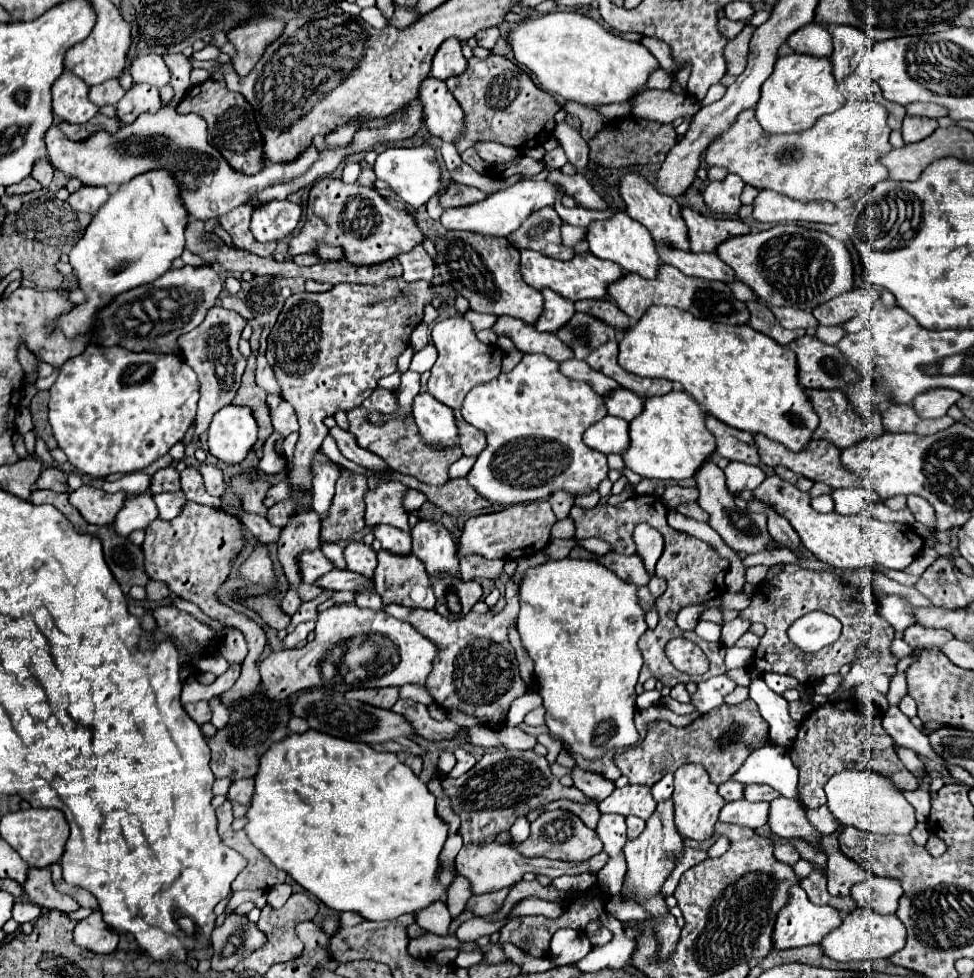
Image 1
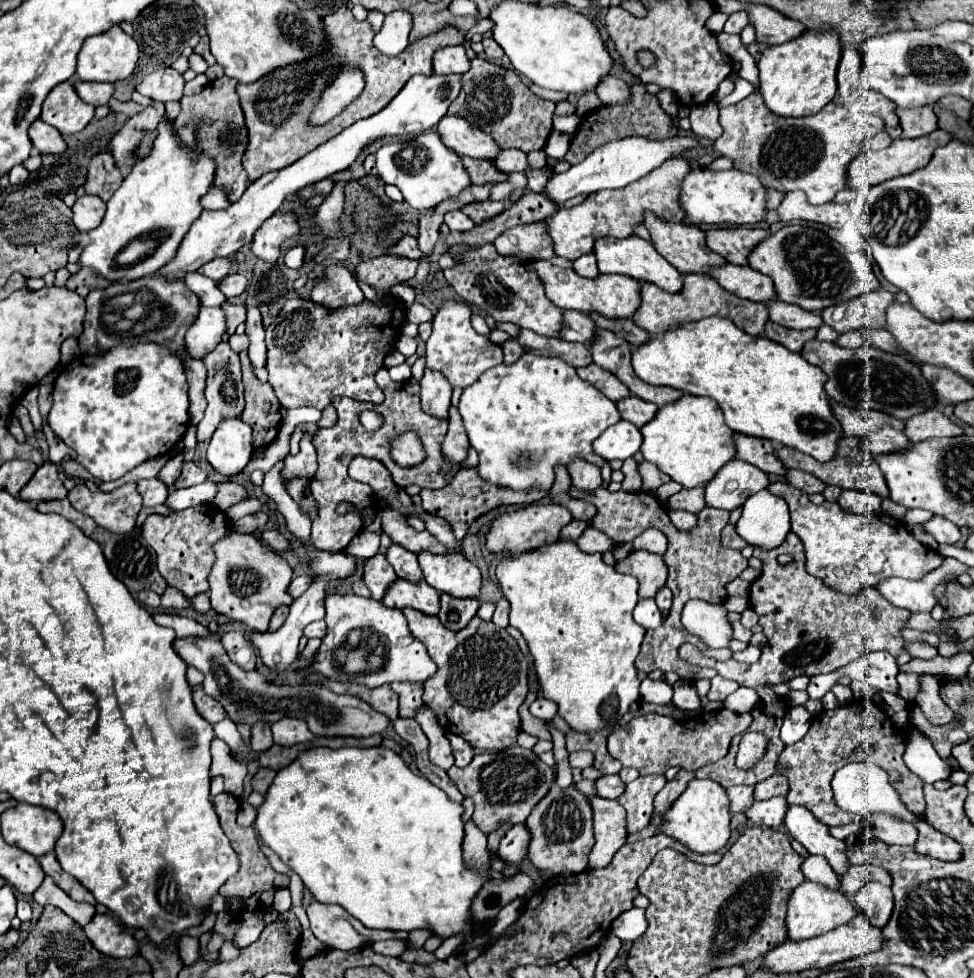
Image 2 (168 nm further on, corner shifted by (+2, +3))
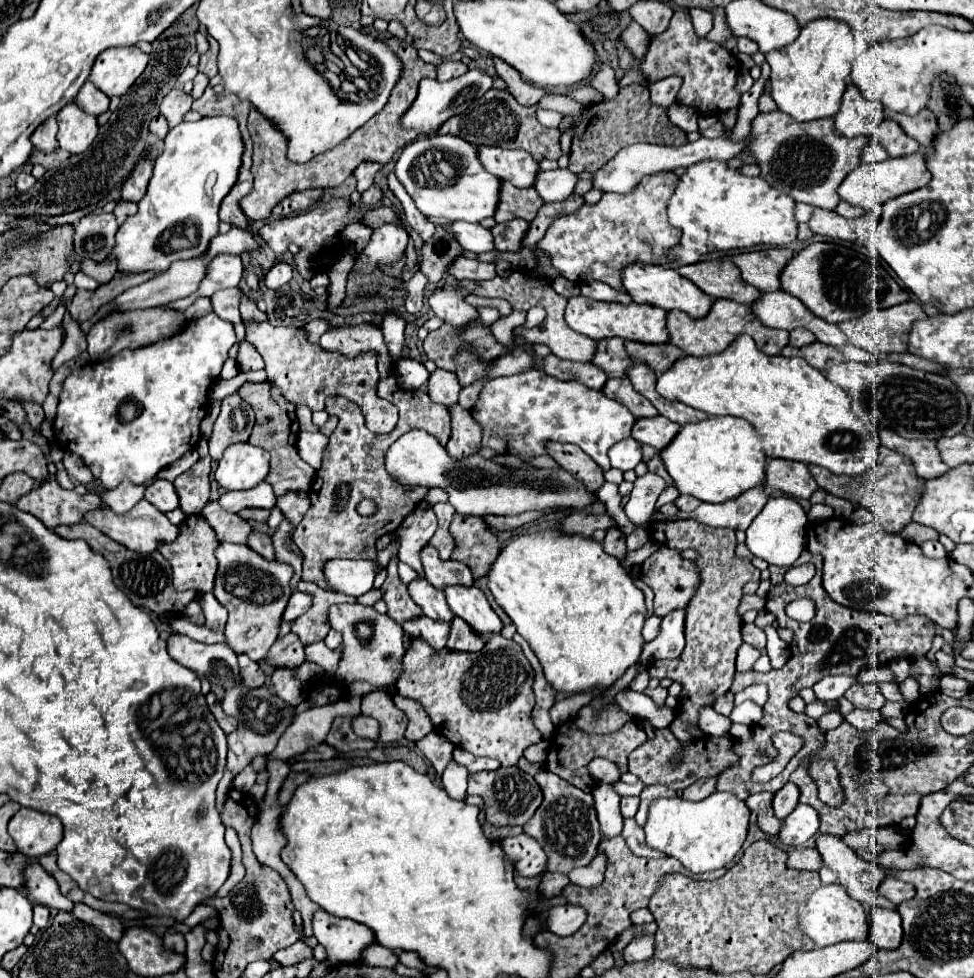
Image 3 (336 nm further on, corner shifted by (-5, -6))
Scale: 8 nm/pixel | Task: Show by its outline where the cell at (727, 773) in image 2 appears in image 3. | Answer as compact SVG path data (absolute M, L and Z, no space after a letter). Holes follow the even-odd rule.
M805 549L801 553L801 557L797 559L797 563L799 565L801 563L813 563L817 567L817 575L807 585L803 585L803 587L787 585L785 579L783 579L787 569L785 567L777 567L777 565L769 565L769 571L771 571L771 589L769 589L769 595L767 595L767 607L765 609L775 613L779 627L789 627L789 629L795 631L793 643L789 645L791 657L789 657L789 661L785 663L783 669L771 671L771 673L755 673L755 671L735 673L730 688L733 694L745 689L747 685L753 685L753 683L765 683L769 687L769 699L767 699L767 703L763 707L763 711L767 711L767 715L755 725L751 741L735 745L735 753L739 757L739 765L733 767L733 769L723 771L719 775L717 791L729 791L729 793L737 795L743 801L749 795L759 793L759 791L775 793L775 791L779 791L789 781L791 771L795 771L795 767L801 767L803 759L811 757L811 777L813 777L813 781L815 781L815 785L819 789L819 799L823 803L831 805L831 807L839 807L843 803L843 799L845 799L843 787L839 783L839 771L837 771L833 759L817 759L817 755L821 753L823 743L825 743L825 731L819 729L817 721L809 721L807 715L793 713L787 707L789 699L793 699L799 689L813 687L817 681L821 681L823 677L829 677L829 675L843 675L843 673L845 675L857 675L863 667L885 667L893 659L909 659L909 657L915 657L915 655L925 655L931 649L931 641L935 637L937 627L935 627L935 623L931 623L925 617L907 617L903 621L895 621L893 617L887 617L887 615L863 613L863 611L855 611L855 609L843 607L843 605L835 603L823 591L823 585L821 585L823 559L821 559L821 555L815 555L815 553ZM801 597L809 597L817 605L817 615L809 623L799 623L799 621L793 621L793 619L789 619L785 615L787 603L791 603L795 599L801 599ZM777 731L793 731L793 733L797 733L799 737L805 739L805 747L789 761L789 765L775 779L771 779L767 783L755 783L751 779L753 769L765 765L767 761L771 761L769 757L763 757L761 751L765 749L769 755L777 753L775 747L773 747L773 741L771 741L771 737Z

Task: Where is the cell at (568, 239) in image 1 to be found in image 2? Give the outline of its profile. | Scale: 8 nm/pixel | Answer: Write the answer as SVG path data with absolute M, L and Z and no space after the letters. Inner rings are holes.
M686 156L670 158L652 174L646 174L644 178L618 188L618 190L600 190L596 194L590 194L582 204L574 208L560 208L556 214L552 214L548 222L548 234L554 240L554 252L562 258L576 260L582 254L592 252L594 240L598 236L616 236L626 238L634 234L634 224L644 222L644 210L652 210L664 220L680 222L684 220L684 208L680 206L680 186L682 180L690 172L690 160Z

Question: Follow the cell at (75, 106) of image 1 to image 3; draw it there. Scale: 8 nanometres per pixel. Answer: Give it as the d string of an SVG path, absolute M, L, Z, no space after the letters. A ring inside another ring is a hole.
M75 103L65 105L57 113L57 121L59 121L59 133L57 133L59 149L65 149L71 155L79 155L87 151L87 147L97 137L95 115L81 111Z

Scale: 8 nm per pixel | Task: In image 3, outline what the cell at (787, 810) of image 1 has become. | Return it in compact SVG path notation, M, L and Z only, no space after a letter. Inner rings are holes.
M819 833L819 835L817 835L817 851L821 853L823 863L825 863L827 867L831 867L831 869L839 875L839 883L847 889L847 893L849 893L853 899L861 901L861 903L867 905L867 907L883 907L883 909L893 909L893 911L897 911L897 905L893 905L891 901L887 901L885 897L881 897L879 891L877 891L879 883L885 879L885 873L879 869L877 863L869 863L869 861L861 859L853 849L849 849L849 847L847 847L839 837L835 837L835 835L823 835L823 833Z

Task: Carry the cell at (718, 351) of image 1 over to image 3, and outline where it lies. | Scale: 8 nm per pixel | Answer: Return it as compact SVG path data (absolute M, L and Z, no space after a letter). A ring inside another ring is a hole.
M741 335L721 355L683 357L669 371L659 375L657 391L669 401L681 401L709 415L733 415L749 421L761 437L763 449L771 459L789 459L813 463L829 469L835 475L859 475L875 465L881 441L875 435L873 423L863 423L851 411L849 395L833 385L819 369L797 357L767 357L757 349L749 335Z

